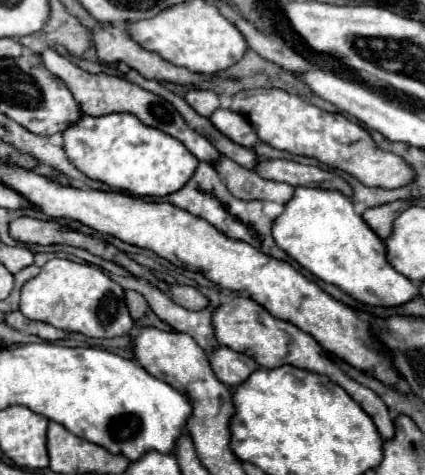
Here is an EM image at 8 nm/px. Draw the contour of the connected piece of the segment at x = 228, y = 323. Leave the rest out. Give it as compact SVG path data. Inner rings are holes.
M236 297L230 303L218 307L214 311L212 325L214 325L218 345L226 345L234 351L250 355L260 367L276 369L282 365L294 365L294 367L300 367L306 371L314 371L318 375L326 375L330 381L338 383L372 417L372 421L376 423L384 441L394 437L394 419L392 419L388 407L384 405L384 401L380 401L380 397L376 393L372 393L368 387L352 381L330 357L326 357L320 351L322 347L316 343L316 339L312 335L300 331L296 325L272 317L260 303L252 301L250 297Z

